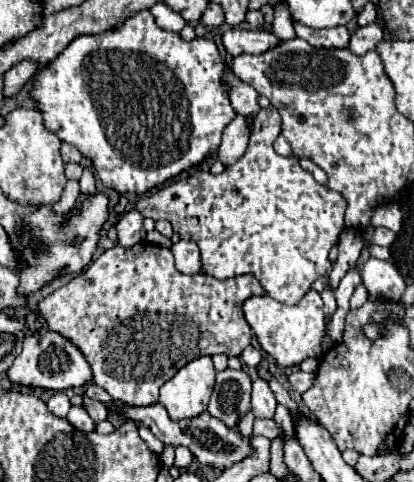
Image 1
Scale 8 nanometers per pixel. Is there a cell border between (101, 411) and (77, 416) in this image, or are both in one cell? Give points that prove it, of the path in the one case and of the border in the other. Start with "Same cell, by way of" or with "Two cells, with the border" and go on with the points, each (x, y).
Two cells, with the border (83, 406), (83, 408), (85, 408), (85, 410), (87, 411), (87, 414), (89, 414), (89, 416), (94, 420), (95, 423)

